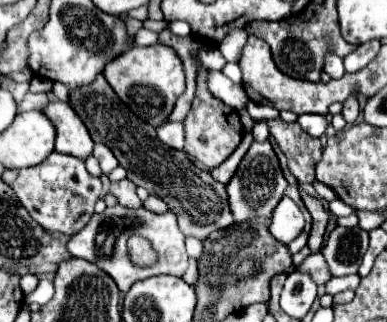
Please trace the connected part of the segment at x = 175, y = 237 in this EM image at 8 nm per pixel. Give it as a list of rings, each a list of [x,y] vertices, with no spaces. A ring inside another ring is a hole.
[[[122,205],[106,207],[104,213],[94,215],[80,233],[70,237],[68,251],[70,251],[72,257],[82,257],[82,259],[96,263],[102,271],[106,271],[116,281],[116,285],[122,293],[126,293],[136,281],[148,279],[152,275],[164,275],[166,273],[166,275],[182,277],[186,267],[188,267],[188,253],[186,253],[186,247],[184,247],[184,235],[178,229],[174,213],[166,211],[162,215],[156,215],[156,213],[152,213],[144,207],[140,207],[140,209],[128,209],[128,207],[122,207]],[[134,233],[146,237],[152,243],[152,247],[158,253],[156,265],[144,267],[144,269],[130,265],[130,259],[128,259],[128,253],[126,253],[126,241]]]

